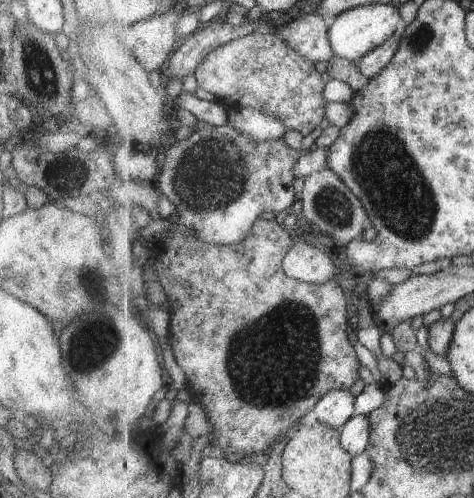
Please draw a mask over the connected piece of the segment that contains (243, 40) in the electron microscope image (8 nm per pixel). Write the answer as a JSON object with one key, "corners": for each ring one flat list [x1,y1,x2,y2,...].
{"corners":[[272,29,267,34,253,33,218,46,198,66,196,76,198,84,213,94,215,102,223,104,227,110,231,107,250,107,263,111,281,119,287,130,295,130,304,137,311,134,325,120,326,105,329,104,326,97,327,82,321,78,321,71,315,68,315,63,295,50,287,39]]}

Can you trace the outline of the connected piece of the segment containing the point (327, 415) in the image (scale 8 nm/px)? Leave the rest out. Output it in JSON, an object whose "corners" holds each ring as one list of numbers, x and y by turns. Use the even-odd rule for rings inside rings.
{"corners":[[333,389,327,391,319,399,315,408,302,418,302,424,307,426,315,423,327,423,329,426,341,428,356,414,356,397,349,389]]}

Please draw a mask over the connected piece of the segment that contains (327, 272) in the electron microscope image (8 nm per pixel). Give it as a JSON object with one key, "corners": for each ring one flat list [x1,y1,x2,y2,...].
{"corners":[[295,240,283,260,283,270,294,279,321,284,335,278,335,264,328,251,321,252,303,240]]}

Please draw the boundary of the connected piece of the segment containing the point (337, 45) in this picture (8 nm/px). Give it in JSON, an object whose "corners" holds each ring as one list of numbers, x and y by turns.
{"corners":[[371,3,363,5,330,20,330,43,334,54,342,59,358,62,358,58,365,57,374,47,382,45,393,34,404,27,400,8,394,4]]}

